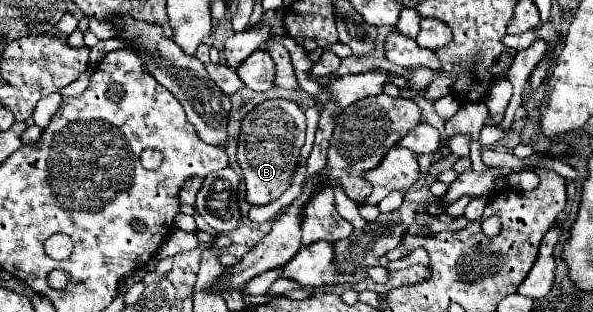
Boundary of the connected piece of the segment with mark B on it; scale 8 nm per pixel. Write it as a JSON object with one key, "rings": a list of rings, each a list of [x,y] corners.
{"rings":[[[268,99],[256,105],[244,119],[238,137],[238,163],[246,179],[246,201],[250,205],[268,205],[278,199],[298,167],[300,149],[306,135],[306,115],[298,103],[288,99]]]}

